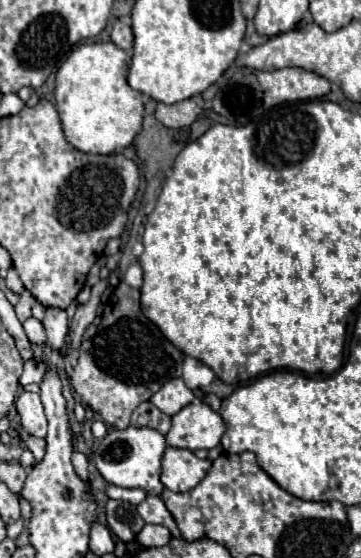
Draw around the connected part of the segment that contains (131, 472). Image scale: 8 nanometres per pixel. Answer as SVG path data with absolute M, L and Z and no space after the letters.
M126 428L110 430L94 452L94 464L108 484L120 488L140 488L148 496L160 496L164 484L160 482L160 464L166 450L166 440L160 432L152 428Z

